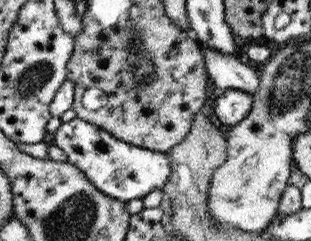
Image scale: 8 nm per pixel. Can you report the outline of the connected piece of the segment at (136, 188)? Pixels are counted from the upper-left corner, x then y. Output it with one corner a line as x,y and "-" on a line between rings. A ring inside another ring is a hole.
78,117
60,125
54,133
54,145
66,153
70,164
85,171
98,190
125,203
143,199
154,188
164,189
172,173
168,153
124,142
102,127

